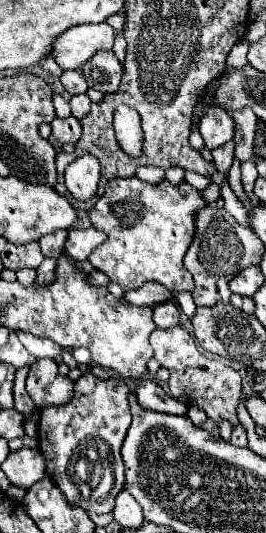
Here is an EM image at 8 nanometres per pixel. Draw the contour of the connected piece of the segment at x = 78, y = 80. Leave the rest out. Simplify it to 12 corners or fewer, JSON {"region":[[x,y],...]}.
{"region":[[63,72],[61,84],[69,94],[87,92],[79,72]]}

